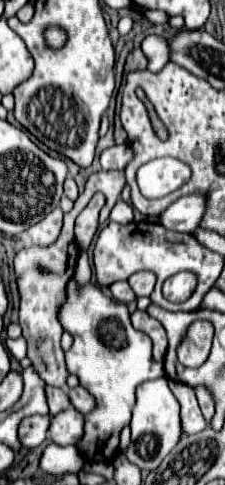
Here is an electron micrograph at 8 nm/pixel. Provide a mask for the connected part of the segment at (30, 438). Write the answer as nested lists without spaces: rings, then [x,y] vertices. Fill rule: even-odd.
[[[32,415],[20,423],[20,441],[24,447],[32,449],[48,439],[50,415]]]

